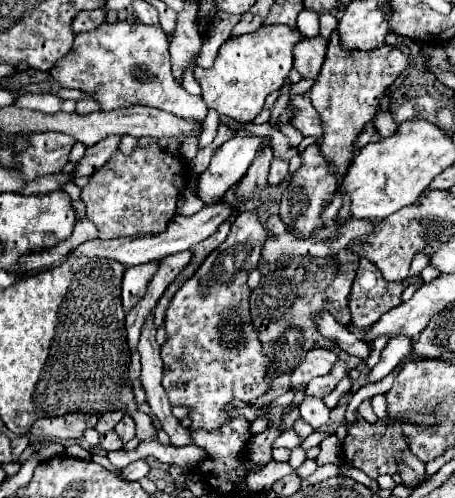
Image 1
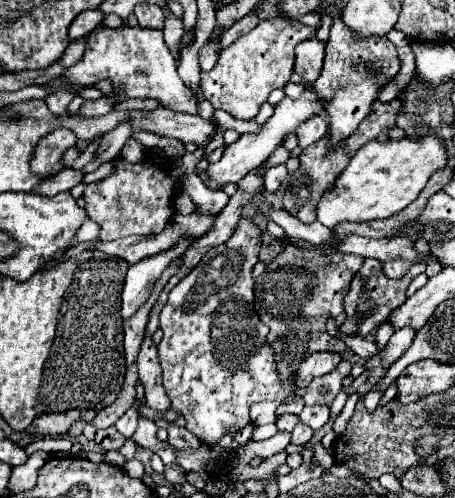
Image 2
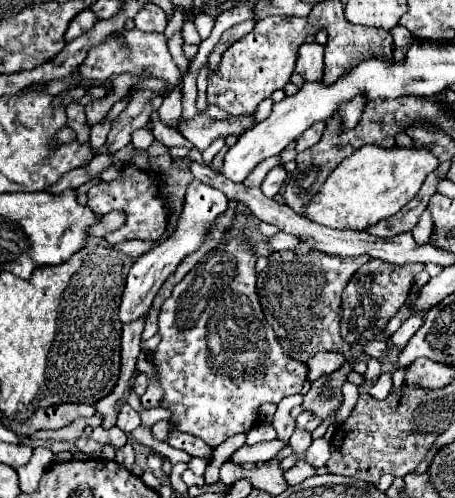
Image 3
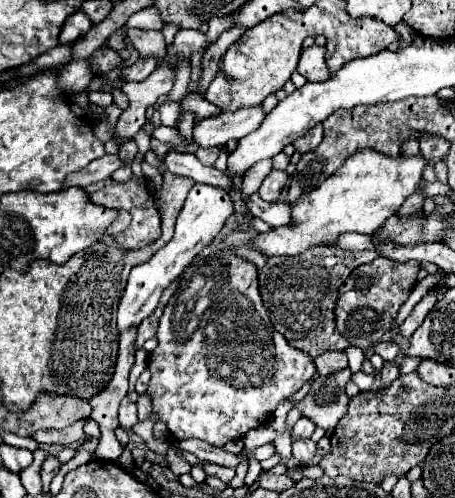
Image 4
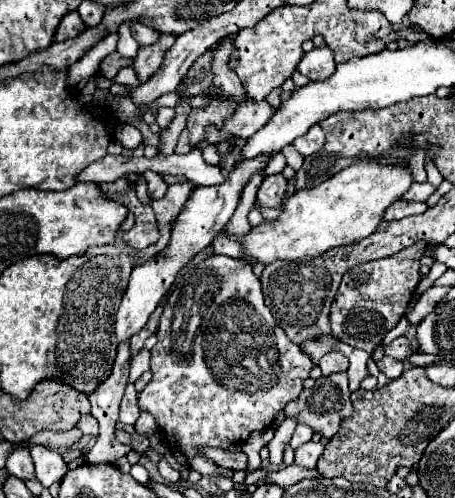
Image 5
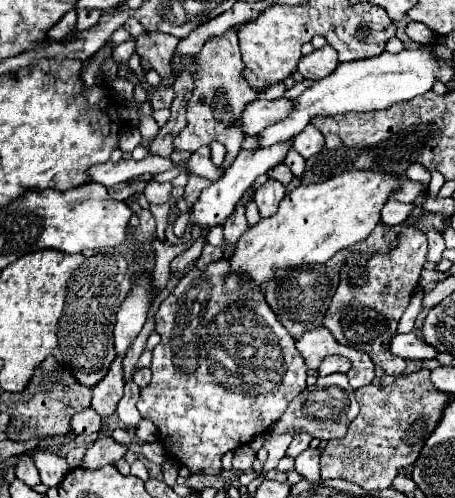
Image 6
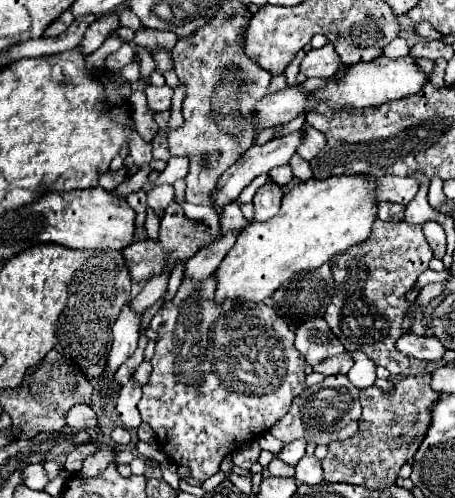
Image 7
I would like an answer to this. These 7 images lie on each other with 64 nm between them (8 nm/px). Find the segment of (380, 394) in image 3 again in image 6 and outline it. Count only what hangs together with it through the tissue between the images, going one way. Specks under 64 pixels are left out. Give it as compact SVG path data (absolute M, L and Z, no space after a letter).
M406 228L398 238L398 248L386 256L350 256L342 268L338 290L330 302L324 318L324 326L332 336L356 350L364 350L376 366L380 366L388 376L400 376L406 368L406 360L392 356L388 348L382 346L384 340L396 336L396 326L406 310L412 292L418 286L422 266L426 262L428 242L418 228Z

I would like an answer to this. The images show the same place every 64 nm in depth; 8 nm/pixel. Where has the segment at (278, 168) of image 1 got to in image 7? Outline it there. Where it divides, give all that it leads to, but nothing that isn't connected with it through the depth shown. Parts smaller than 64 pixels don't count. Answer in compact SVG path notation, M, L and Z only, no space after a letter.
M268 180L264 186L260 186L256 196L254 196L254 200L252 200L254 212L256 212L254 220L256 222L264 222L264 220L276 216L276 212L280 210L282 196L284 196L284 190L272 180Z

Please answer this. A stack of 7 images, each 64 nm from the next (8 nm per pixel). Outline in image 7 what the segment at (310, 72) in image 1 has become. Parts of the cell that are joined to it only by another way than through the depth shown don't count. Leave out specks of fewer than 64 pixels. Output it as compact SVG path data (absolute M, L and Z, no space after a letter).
M326 44L320 50L310 50L302 62L300 62L300 72L308 78L330 78L338 72L340 68L340 56L336 54L332 44Z

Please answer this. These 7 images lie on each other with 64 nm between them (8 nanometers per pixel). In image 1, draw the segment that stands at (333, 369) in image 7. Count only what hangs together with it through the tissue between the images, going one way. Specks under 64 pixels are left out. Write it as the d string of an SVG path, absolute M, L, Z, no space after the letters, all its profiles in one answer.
M312 348L304 362L292 372L292 386L300 386L302 382L310 382L316 376L324 376L336 362L336 354L326 348Z

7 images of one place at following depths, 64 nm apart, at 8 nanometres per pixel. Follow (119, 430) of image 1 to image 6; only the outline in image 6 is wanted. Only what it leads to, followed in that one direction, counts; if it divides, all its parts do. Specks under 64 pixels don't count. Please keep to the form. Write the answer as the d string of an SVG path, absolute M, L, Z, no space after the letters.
M128 380L126 386L124 386L124 396L118 402L118 416L130 428L134 428L140 422L140 418L142 418L140 412L138 412L138 408L136 408L138 396L140 396L140 388L132 380Z

